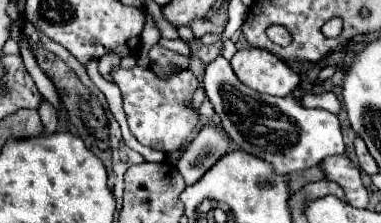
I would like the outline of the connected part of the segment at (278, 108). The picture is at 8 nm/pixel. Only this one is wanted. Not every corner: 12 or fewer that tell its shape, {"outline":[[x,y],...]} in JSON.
{"outline":[[225,57],[203,87],[227,135],[275,175],[345,153],[339,119],[253,91]]}

